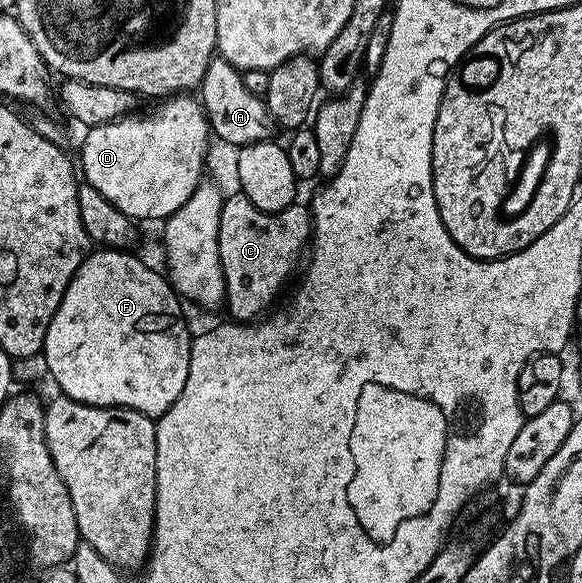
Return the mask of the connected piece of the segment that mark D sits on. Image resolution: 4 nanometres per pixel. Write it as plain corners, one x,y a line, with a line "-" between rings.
180,94
164,99
155,108
155,112
151,112
148,116
139,116
140,114
128,114
120,116
118,120
110,120
108,124
99,124
96,128
90,129
83,140
83,168
81,164
82,179
89,186
93,186
93,190
97,190
97,194
101,194
109,202
113,202
113,206
117,206
117,210
121,210
132,220
142,222
142,220
158,220
163,222
167,220
175,211
180,210
185,202
189,202
190,195
205,176
205,165
207,163
207,150
209,143
209,125
207,115
203,112
203,105
194,95

